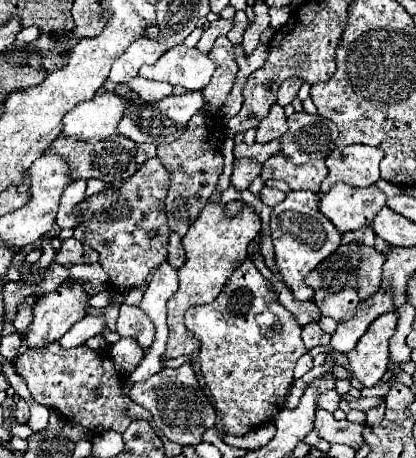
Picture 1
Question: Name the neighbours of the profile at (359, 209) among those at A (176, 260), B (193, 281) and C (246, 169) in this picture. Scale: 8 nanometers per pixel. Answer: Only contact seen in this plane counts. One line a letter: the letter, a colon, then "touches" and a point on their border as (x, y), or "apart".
A: apart
B: apart
C: apart

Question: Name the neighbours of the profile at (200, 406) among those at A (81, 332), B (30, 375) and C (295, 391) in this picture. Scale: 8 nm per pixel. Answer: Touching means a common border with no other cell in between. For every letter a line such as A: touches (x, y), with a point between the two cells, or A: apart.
A: apart
B: touches (139, 404)
C: apart

